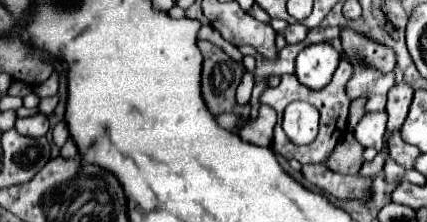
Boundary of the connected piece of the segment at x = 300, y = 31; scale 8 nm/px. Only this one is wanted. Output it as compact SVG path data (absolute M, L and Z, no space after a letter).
M291 23L291 25L287 25L283 29L281 35L285 37L287 43L301 43L305 39L305 35L307 35L307 27L303 27L301 23Z

